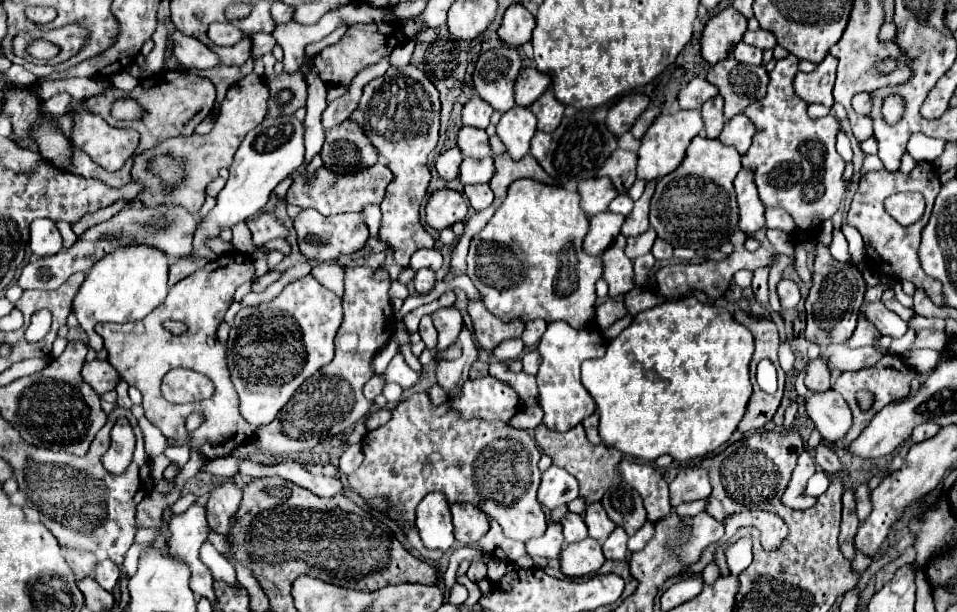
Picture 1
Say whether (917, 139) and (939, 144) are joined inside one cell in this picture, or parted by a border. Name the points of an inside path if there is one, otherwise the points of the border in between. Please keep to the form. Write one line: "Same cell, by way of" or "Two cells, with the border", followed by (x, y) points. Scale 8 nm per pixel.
Same cell, by way of (928, 145)

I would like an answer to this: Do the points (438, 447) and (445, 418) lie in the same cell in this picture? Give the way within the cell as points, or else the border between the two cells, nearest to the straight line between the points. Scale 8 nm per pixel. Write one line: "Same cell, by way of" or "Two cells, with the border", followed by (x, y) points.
Same cell, by way of (439, 432)

